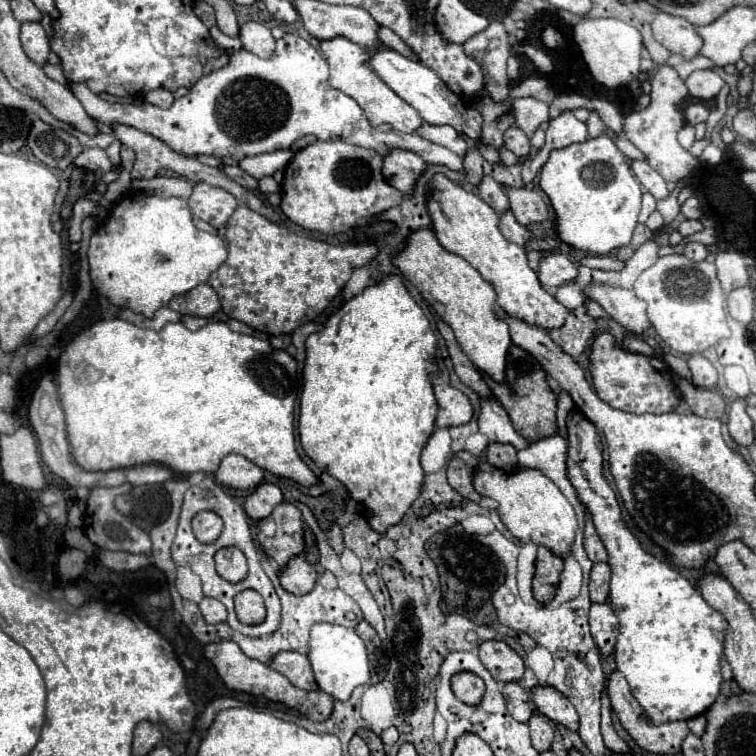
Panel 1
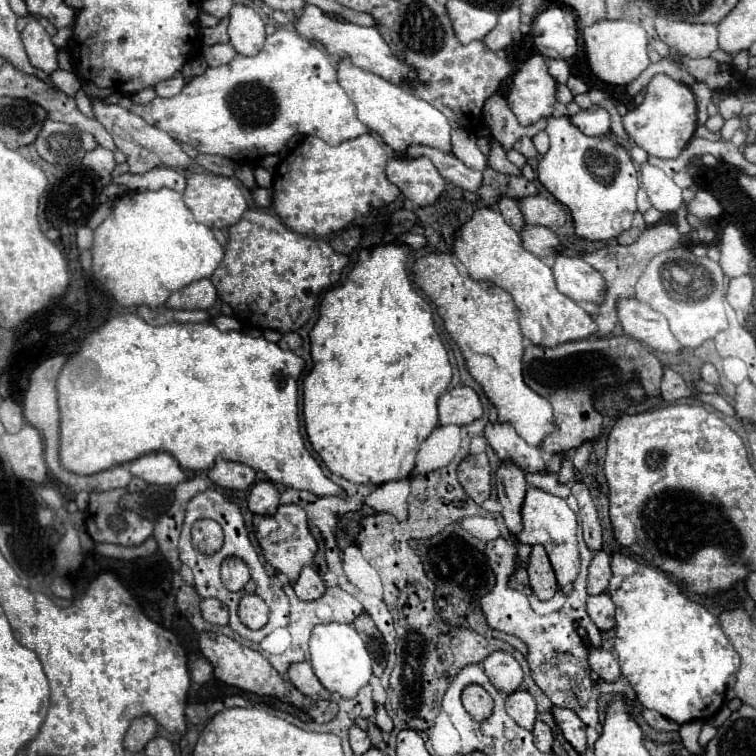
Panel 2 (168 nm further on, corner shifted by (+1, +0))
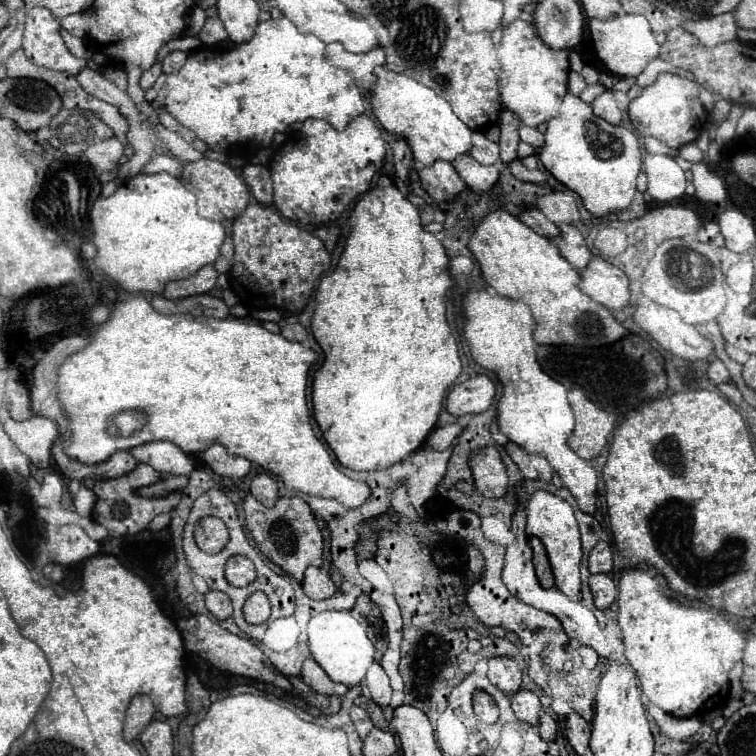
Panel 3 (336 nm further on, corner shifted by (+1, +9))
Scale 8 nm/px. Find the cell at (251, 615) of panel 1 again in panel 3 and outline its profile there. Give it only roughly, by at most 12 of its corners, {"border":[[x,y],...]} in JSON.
{"border":[[252,592],[244,602],[244,618],[260,624],[270,618],[270,600]]}

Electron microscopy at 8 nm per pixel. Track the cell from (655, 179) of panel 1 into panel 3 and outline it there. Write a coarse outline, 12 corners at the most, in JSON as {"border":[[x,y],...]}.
{"border":[[646,154],[648,194],[668,204],[684,196],[686,178],[672,156]]}

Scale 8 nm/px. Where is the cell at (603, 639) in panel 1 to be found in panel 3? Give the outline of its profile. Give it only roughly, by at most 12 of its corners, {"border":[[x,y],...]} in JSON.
{"border":[[608,574],[590,576],[594,606],[606,610],[616,600],[616,584]]}

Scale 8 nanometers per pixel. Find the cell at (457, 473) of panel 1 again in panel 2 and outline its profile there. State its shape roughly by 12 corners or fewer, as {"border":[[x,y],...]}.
{"border":[[486,453],[468,455],[458,467],[464,491],[482,505],[490,499]]}

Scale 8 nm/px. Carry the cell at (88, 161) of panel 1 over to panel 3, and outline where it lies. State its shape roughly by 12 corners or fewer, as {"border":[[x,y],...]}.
{"border":[[114,136],[86,148],[98,170],[114,170],[122,144]]}

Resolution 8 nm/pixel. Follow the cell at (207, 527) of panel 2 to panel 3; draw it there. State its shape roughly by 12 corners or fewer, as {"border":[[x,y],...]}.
{"border":[[218,516],[196,522],[194,540],[202,552],[226,546],[228,530]]}

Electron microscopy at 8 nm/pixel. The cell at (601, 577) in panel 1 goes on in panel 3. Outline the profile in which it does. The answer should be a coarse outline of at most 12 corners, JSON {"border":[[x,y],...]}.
{"border":[[598,542],[588,558],[592,574],[614,568],[608,542]]}

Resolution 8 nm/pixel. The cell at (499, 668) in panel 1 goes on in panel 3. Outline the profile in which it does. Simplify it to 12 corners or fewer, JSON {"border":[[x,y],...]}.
{"border":[[512,656],[488,660],[488,678],[504,692],[516,692],[522,670]]}

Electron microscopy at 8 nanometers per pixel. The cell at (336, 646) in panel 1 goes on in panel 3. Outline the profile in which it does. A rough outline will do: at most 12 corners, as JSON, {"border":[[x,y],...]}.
{"border":[[352,612],[308,622],[312,658],[332,682],[356,686],[374,646]]}

